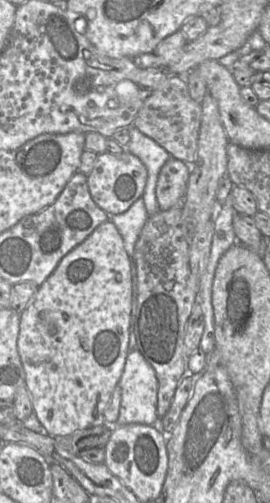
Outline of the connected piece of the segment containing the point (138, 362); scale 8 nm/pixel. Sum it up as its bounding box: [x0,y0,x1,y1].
[116,349,159,425]

